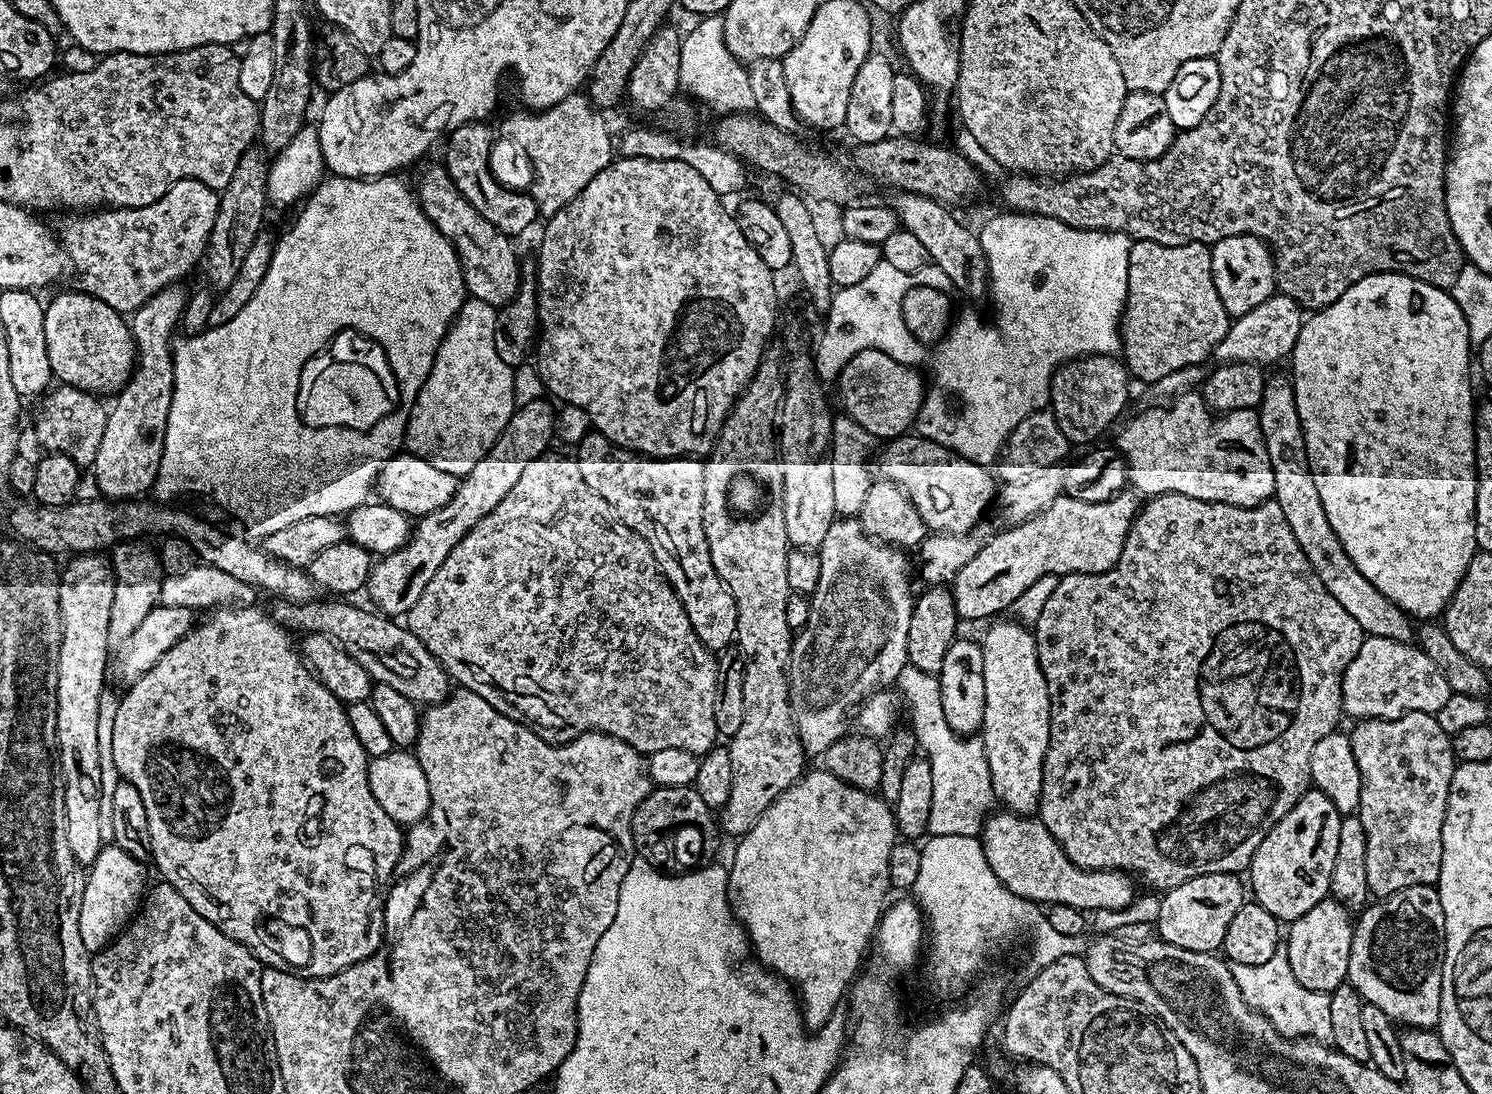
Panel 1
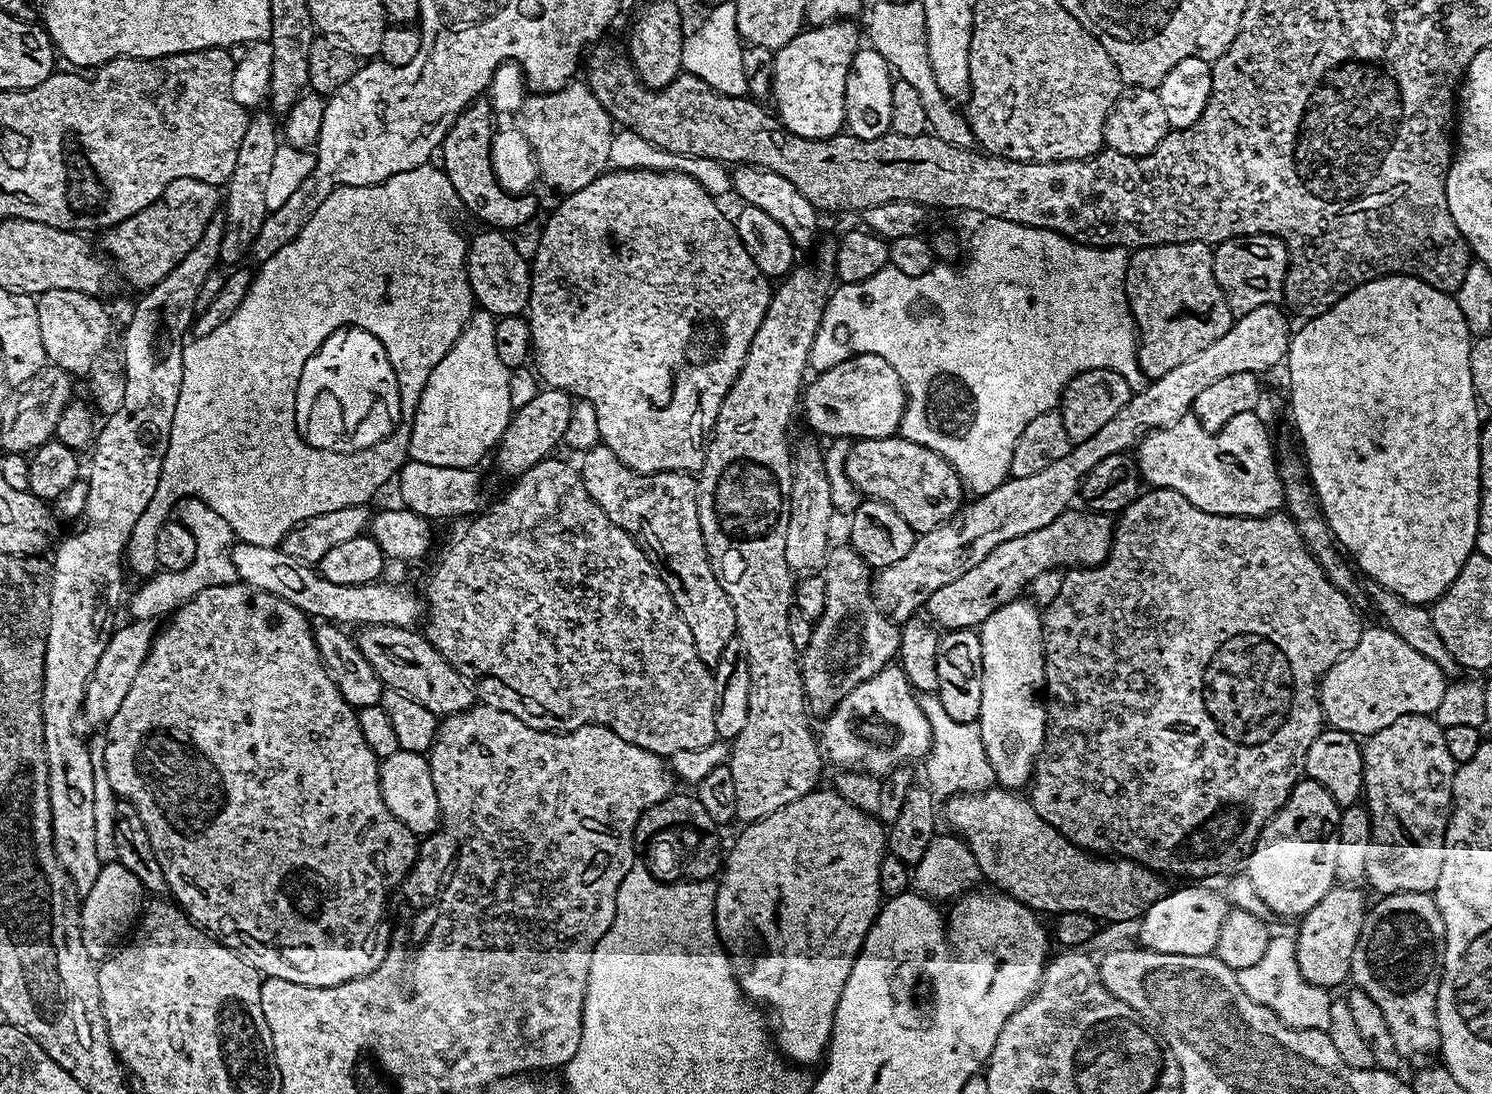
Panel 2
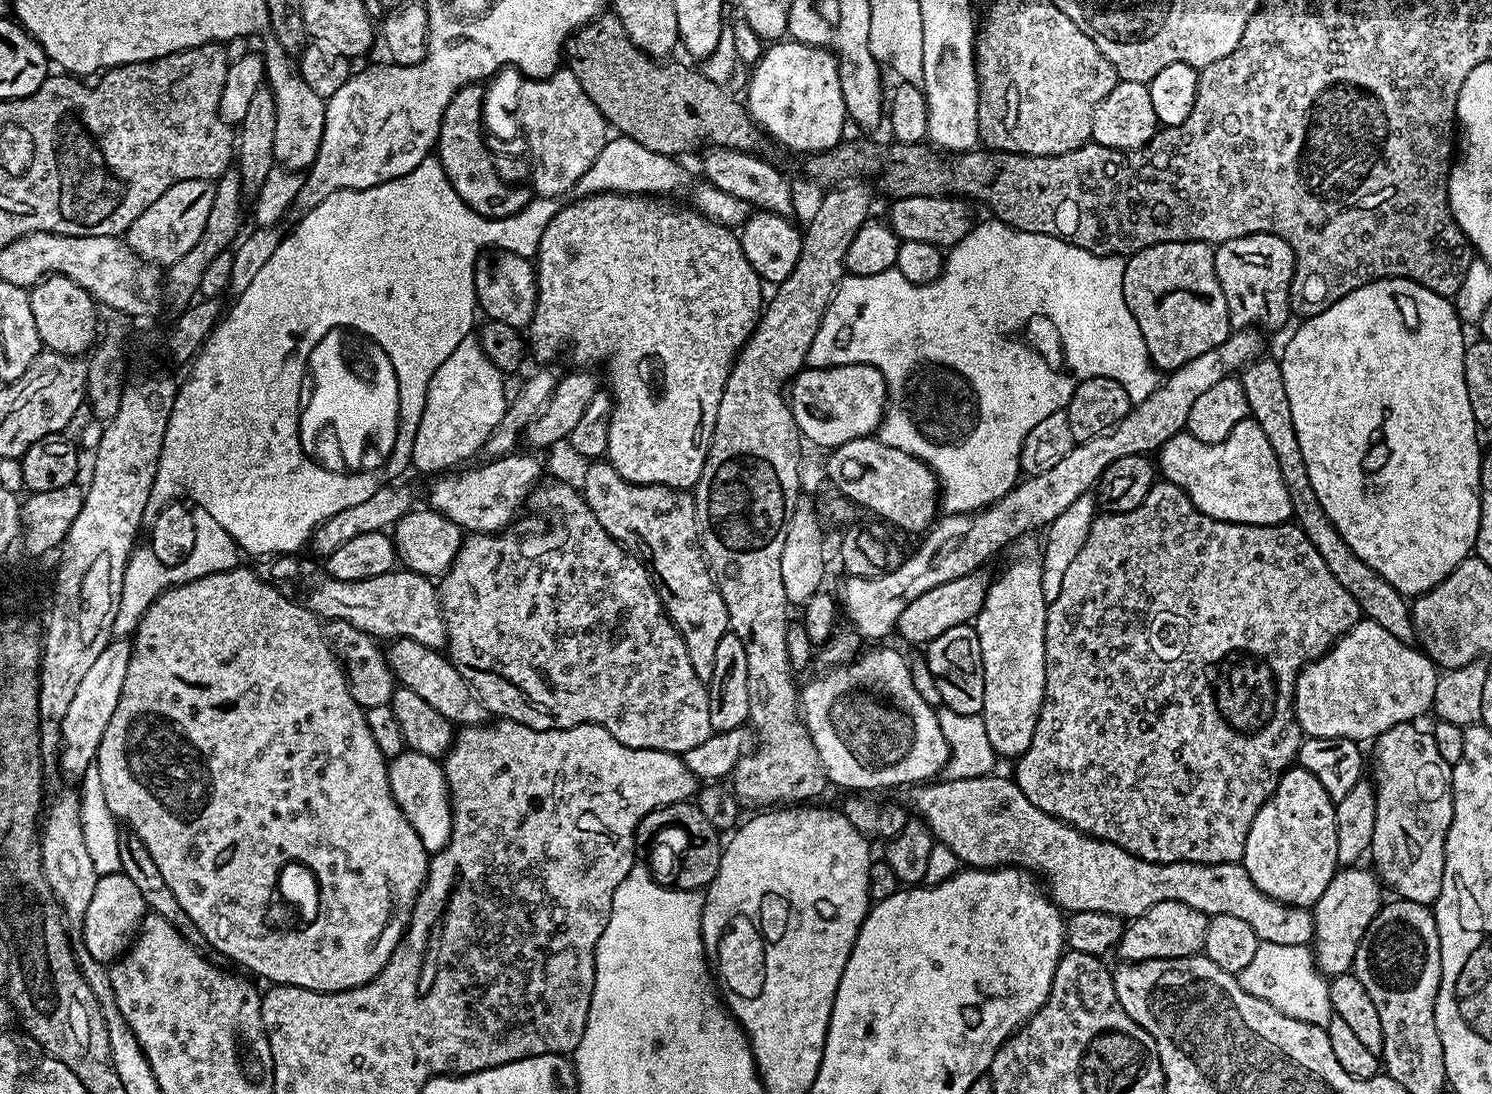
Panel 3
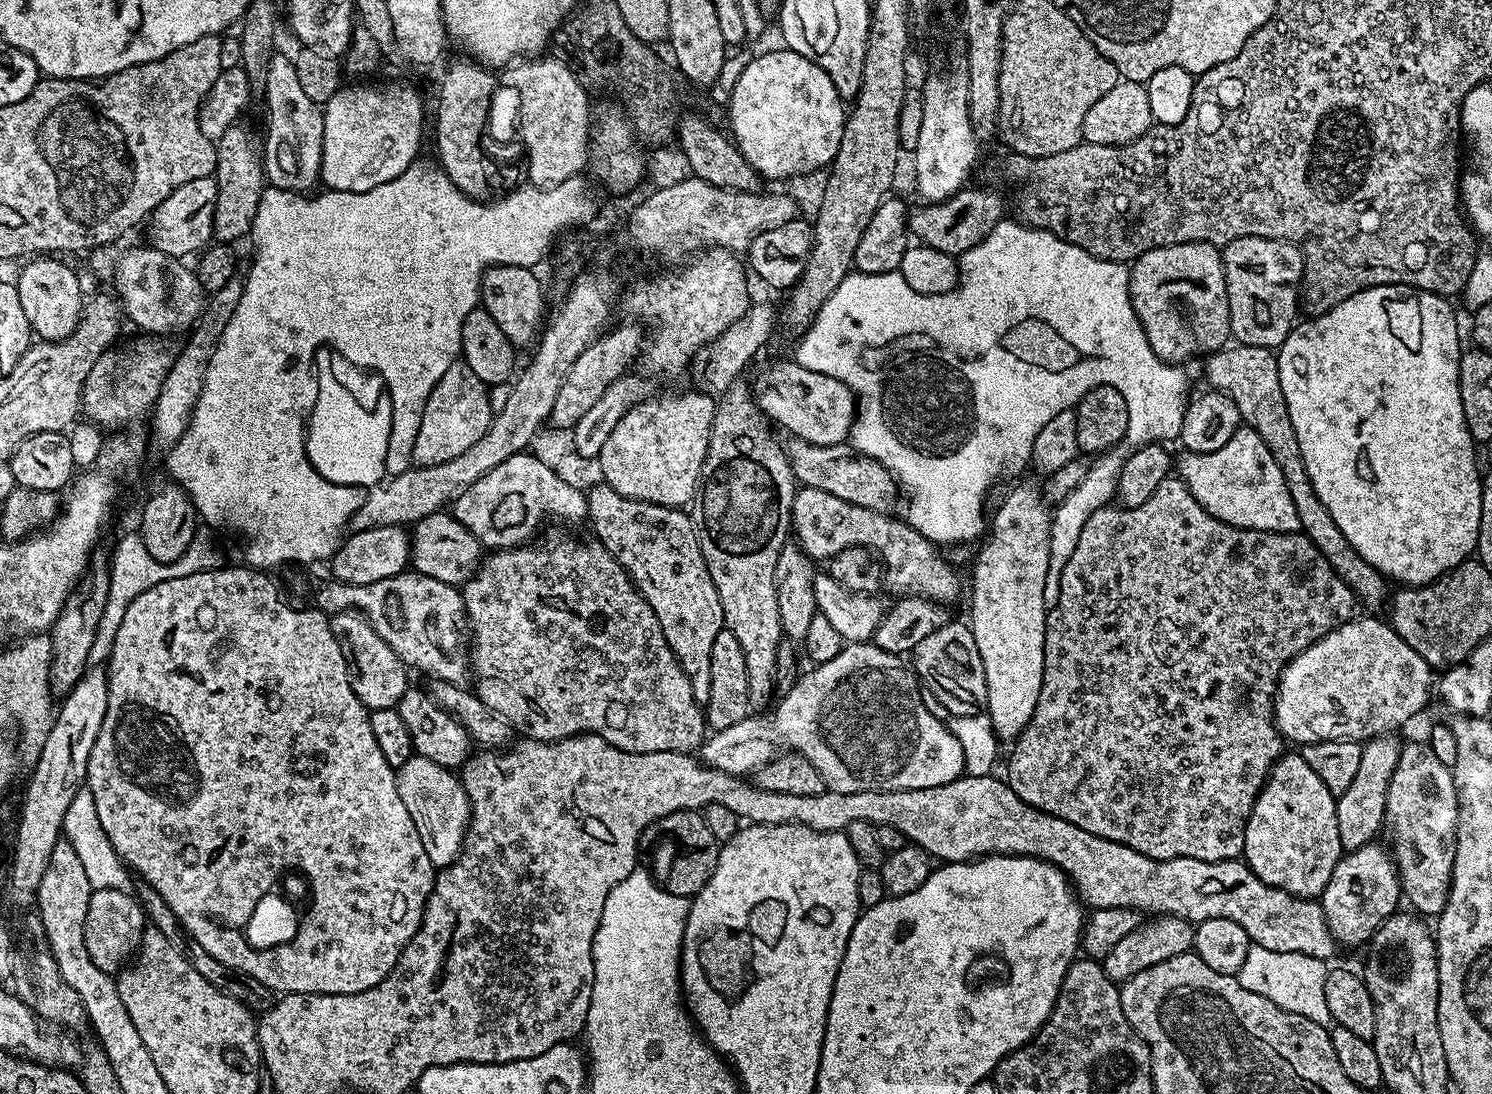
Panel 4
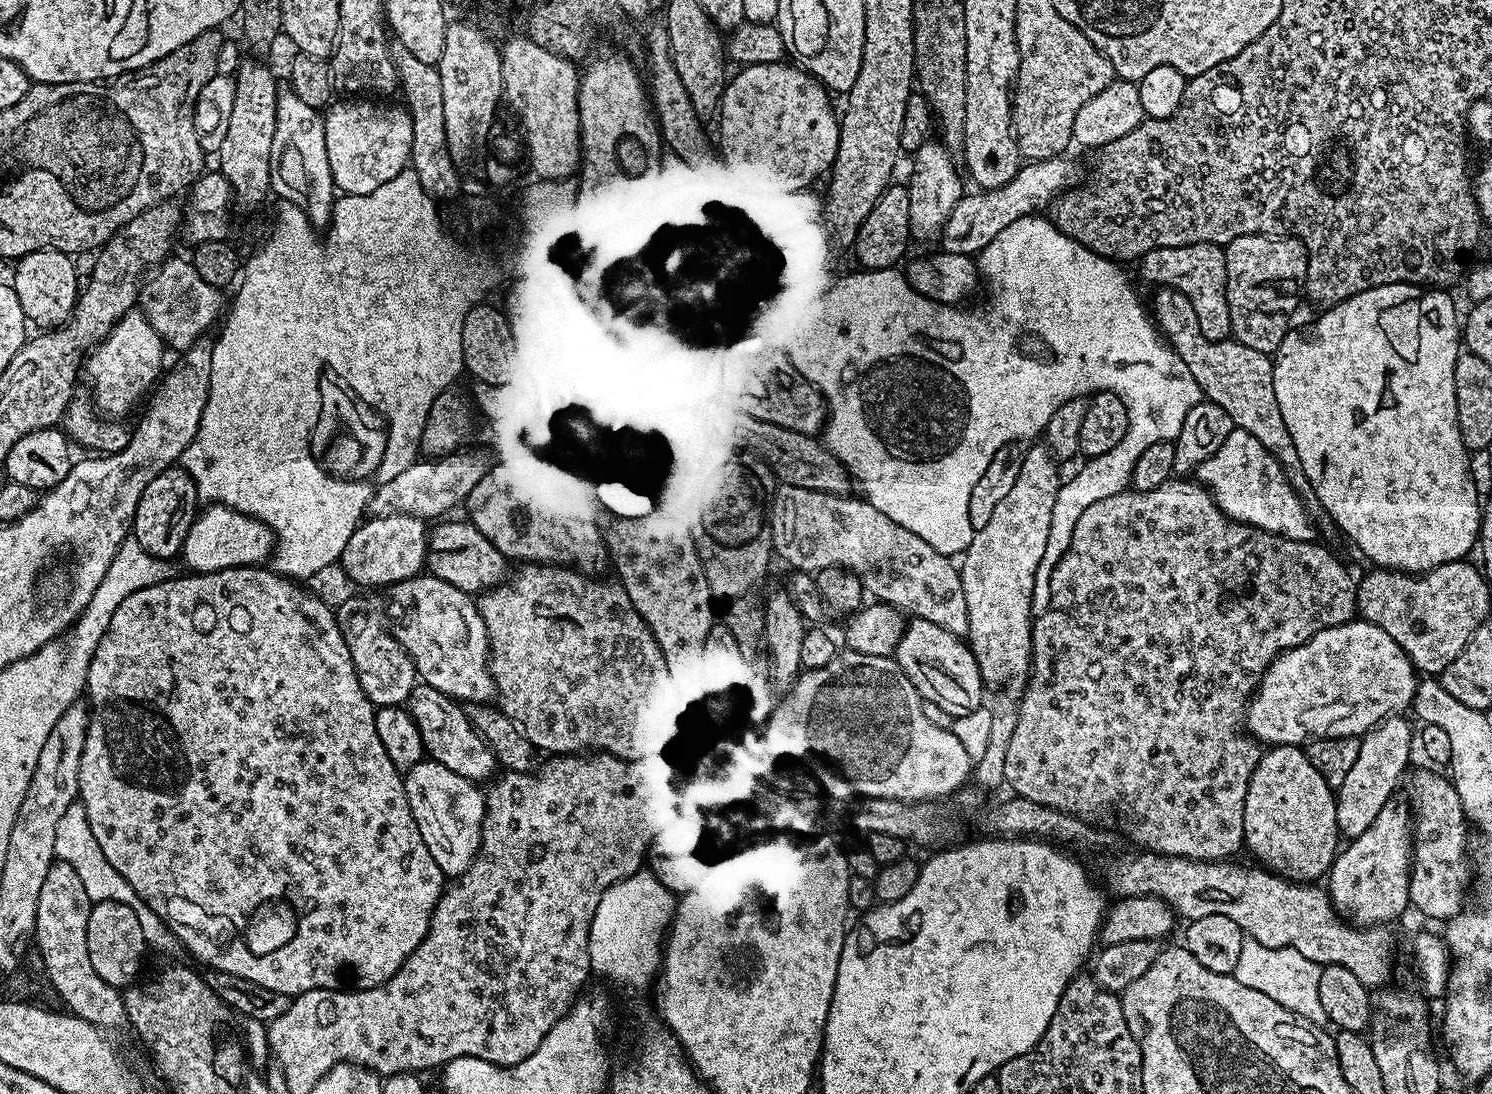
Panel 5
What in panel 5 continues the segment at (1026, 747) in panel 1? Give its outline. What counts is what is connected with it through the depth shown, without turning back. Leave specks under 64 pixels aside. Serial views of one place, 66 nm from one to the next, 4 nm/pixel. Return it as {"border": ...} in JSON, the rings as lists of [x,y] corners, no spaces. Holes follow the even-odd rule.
{"border":[[[1033,443],[1008,493],[997,502],[984,525],[975,529],[967,552],[963,553],[958,567],[962,578],[962,590],[966,594],[966,610],[968,611],[967,643],[976,655],[980,677],[986,682],[997,680],[1000,684],[1009,684],[1011,691],[1023,693],[1032,671],[1032,595],[1035,582],[1040,576],[1039,564],[1046,551],[1046,542],[1050,533],[1050,518],[1054,513],[1055,496],[1060,490],[1062,476],[1056,467],[1058,461],[1053,449],[1047,443]]]}

